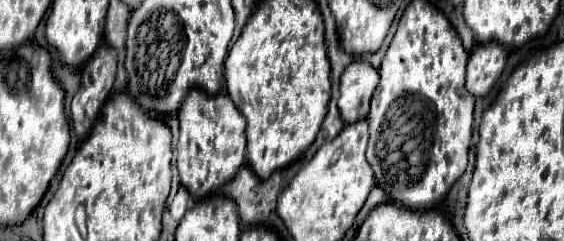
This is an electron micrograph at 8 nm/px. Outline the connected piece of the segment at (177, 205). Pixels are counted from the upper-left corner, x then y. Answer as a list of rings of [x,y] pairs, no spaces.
[[[181,186],[181,188],[179,188],[179,192],[175,194],[173,202],[171,202],[171,208],[169,208],[169,212],[171,212],[173,220],[181,220],[181,218],[183,218],[183,214],[185,214],[193,204],[195,204],[193,196],[189,194],[189,190],[185,190],[185,186]]]

